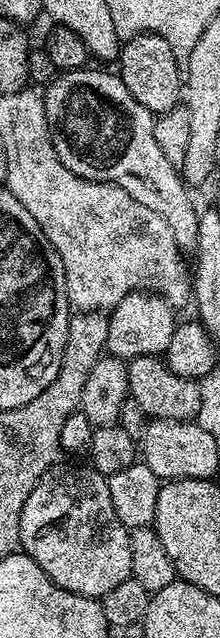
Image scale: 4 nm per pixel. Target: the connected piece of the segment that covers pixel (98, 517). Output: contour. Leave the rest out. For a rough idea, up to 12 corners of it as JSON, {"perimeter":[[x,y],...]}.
{"perimeter":[[57,464],[22,508],[19,549],[99,600],[132,577],[105,475]]}

